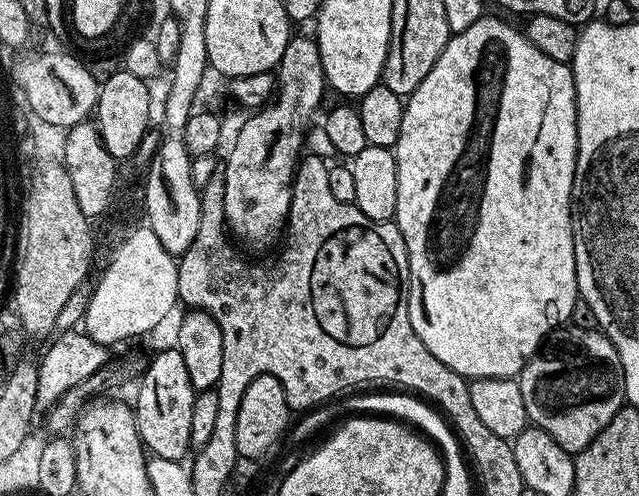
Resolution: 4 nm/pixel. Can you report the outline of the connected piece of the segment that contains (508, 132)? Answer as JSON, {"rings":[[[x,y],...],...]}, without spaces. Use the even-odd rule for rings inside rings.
{"rings":[[[483,17],[471,25],[471,29],[463,29],[450,34],[443,53],[439,53],[439,61],[431,65],[431,73],[419,81],[419,89],[415,89],[404,100],[403,125],[399,125],[399,141],[395,148],[397,156],[397,180],[399,181],[399,201],[397,202],[397,214],[395,222],[401,231],[403,241],[407,245],[409,254],[409,316],[411,317],[411,329],[455,373],[465,376],[466,380],[474,379],[512,379],[520,376],[521,370],[525,368],[527,360],[533,358],[541,350],[551,332],[570,322],[572,306],[579,297],[577,290],[577,274],[575,273],[575,245],[573,244],[573,230],[571,229],[571,197],[573,196],[573,182],[575,181],[575,161],[577,160],[577,98],[575,97],[575,81],[573,80],[573,69],[568,63],[560,63],[541,53],[520,30],[513,28],[511,24],[504,23],[501,19],[489,19]]]}

